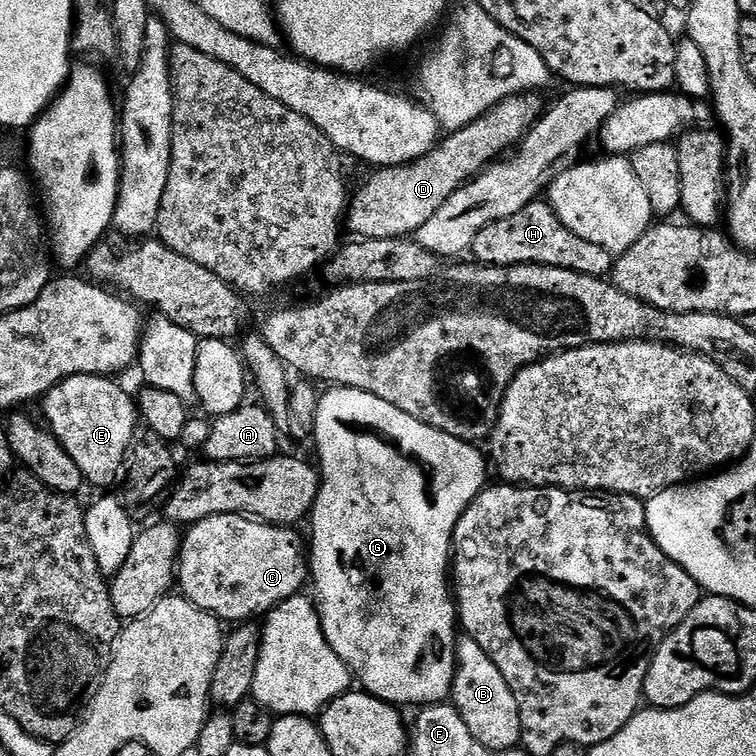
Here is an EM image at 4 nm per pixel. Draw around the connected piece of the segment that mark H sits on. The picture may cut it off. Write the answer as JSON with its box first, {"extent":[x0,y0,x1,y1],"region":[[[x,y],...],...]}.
{"extent":[470,202,614,278],"region":[[[547,202],[531,204],[518,210],[518,214],[510,214],[510,218],[490,222],[490,226],[478,230],[478,238],[474,238],[470,252],[476,255],[473,257],[479,263],[493,264],[499,268],[509,268],[515,264],[545,264],[601,278],[611,273],[614,263],[613,253],[602,246],[594,246],[594,242],[586,242],[586,238],[578,238],[574,230],[566,230]]]}

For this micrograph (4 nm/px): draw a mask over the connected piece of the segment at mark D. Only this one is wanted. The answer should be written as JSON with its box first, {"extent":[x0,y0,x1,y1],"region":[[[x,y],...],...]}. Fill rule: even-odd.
{"extent":[346,91,546,240],"region":[[[539,91],[507,96],[484,116],[445,135],[422,159],[373,171],[373,176],[357,192],[355,189],[349,199],[346,228],[357,232],[355,235],[365,240],[415,237],[416,232],[422,230],[422,226],[426,226],[438,210],[442,210],[450,194],[463,188],[489,164],[499,161],[505,153],[519,145],[546,111],[546,103],[540,96],[543,95]]]}

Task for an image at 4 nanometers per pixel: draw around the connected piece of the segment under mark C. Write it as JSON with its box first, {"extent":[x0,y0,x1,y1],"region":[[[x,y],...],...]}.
{"extent":[179,514,310,622],"region":[[[218,514],[198,521],[183,533],[180,542],[179,591],[194,606],[224,622],[248,622],[263,617],[290,597],[301,595],[303,588],[300,587],[309,583],[310,560],[306,555],[306,544],[292,532],[295,531],[288,526],[265,524],[262,520],[234,514]]]}

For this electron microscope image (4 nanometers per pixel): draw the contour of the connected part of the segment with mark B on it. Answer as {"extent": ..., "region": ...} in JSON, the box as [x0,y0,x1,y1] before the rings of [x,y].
{"extent":[450,638,520,754],"region":[[[464,638],[456,645],[456,673],[450,700],[458,710],[462,722],[466,722],[466,730],[470,730],[470,734],[474,734],[474,738],[482,746],[497,754],[504,754],[520,744],[518,702],[514,702],[514,694],[510,686],[506,686],[502,670],[494,666],[494,662],[486,654],[486,650],[478,646],[478,642]]]}

